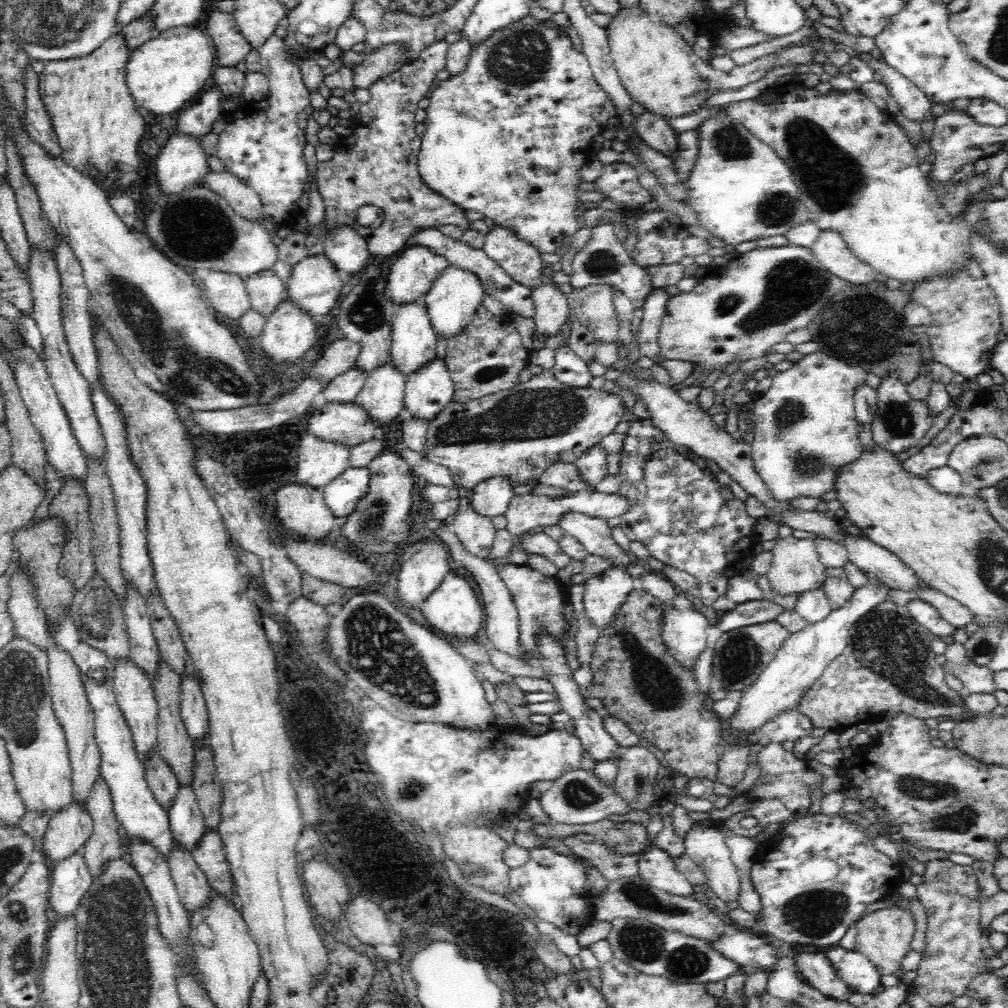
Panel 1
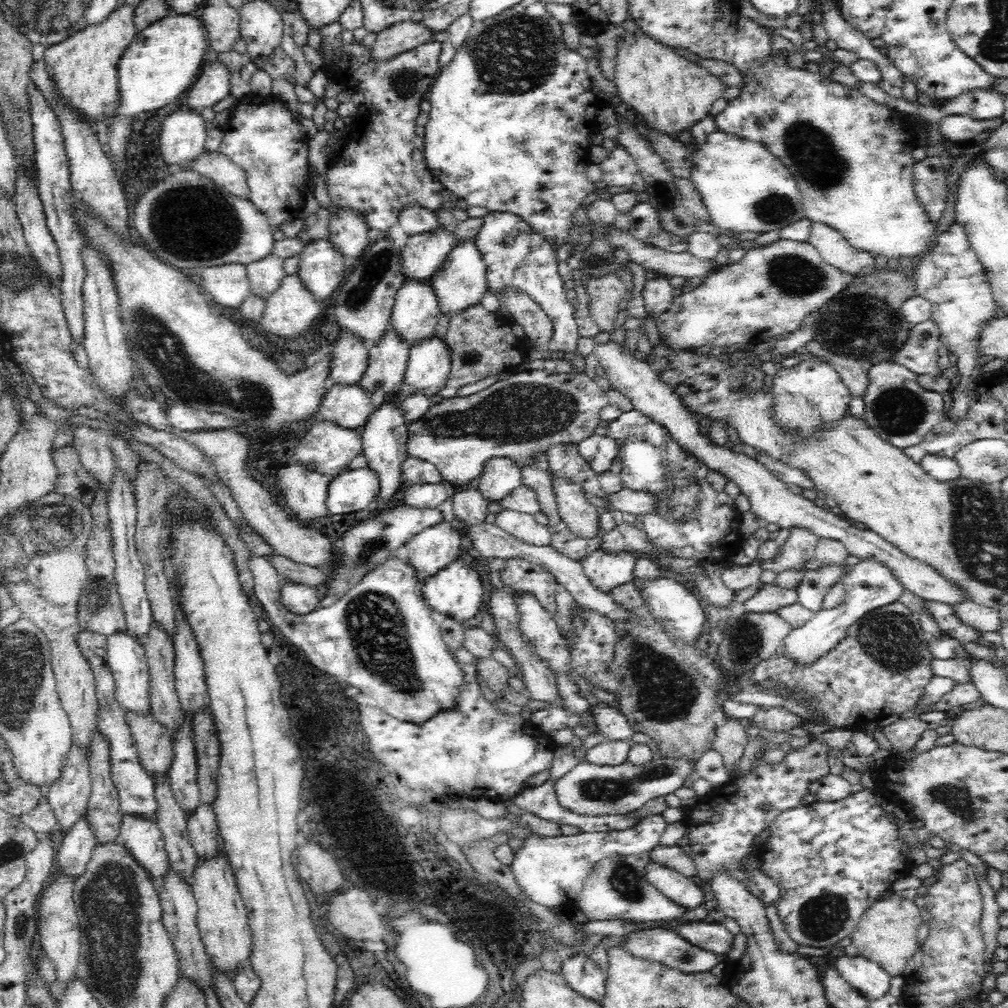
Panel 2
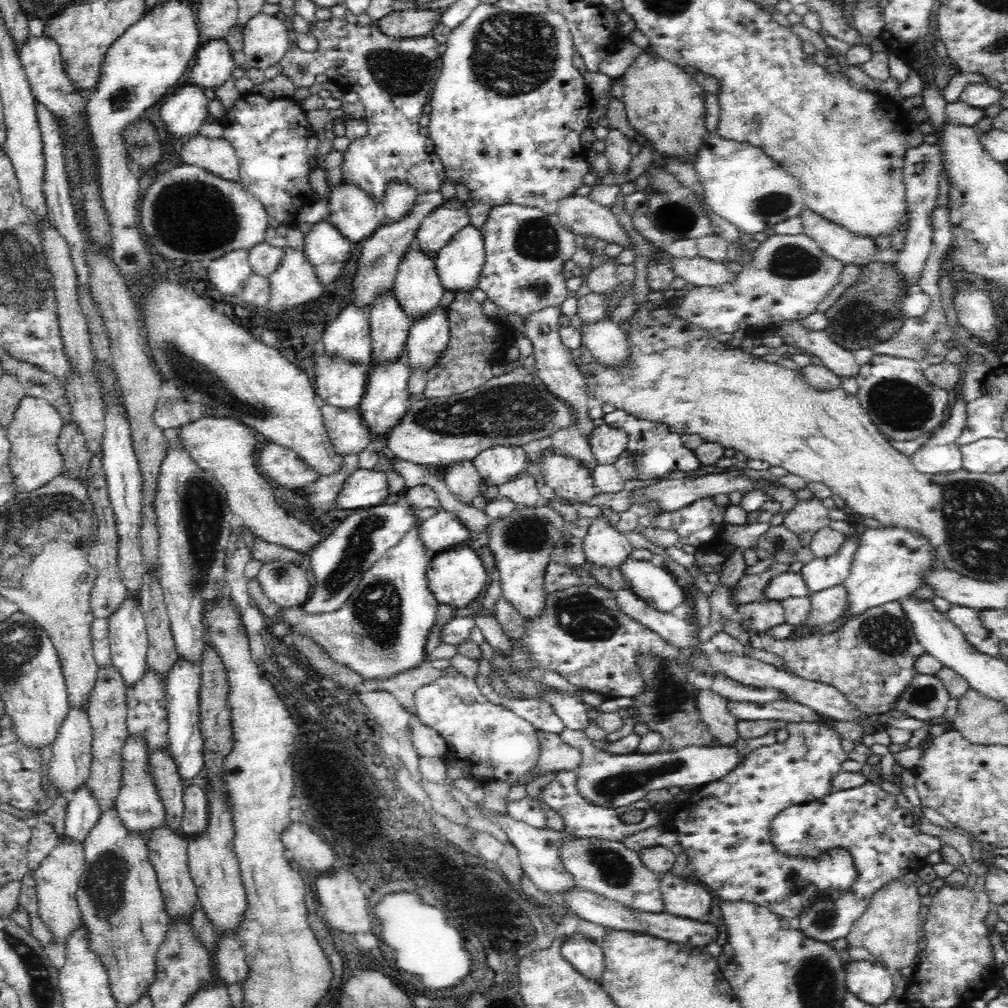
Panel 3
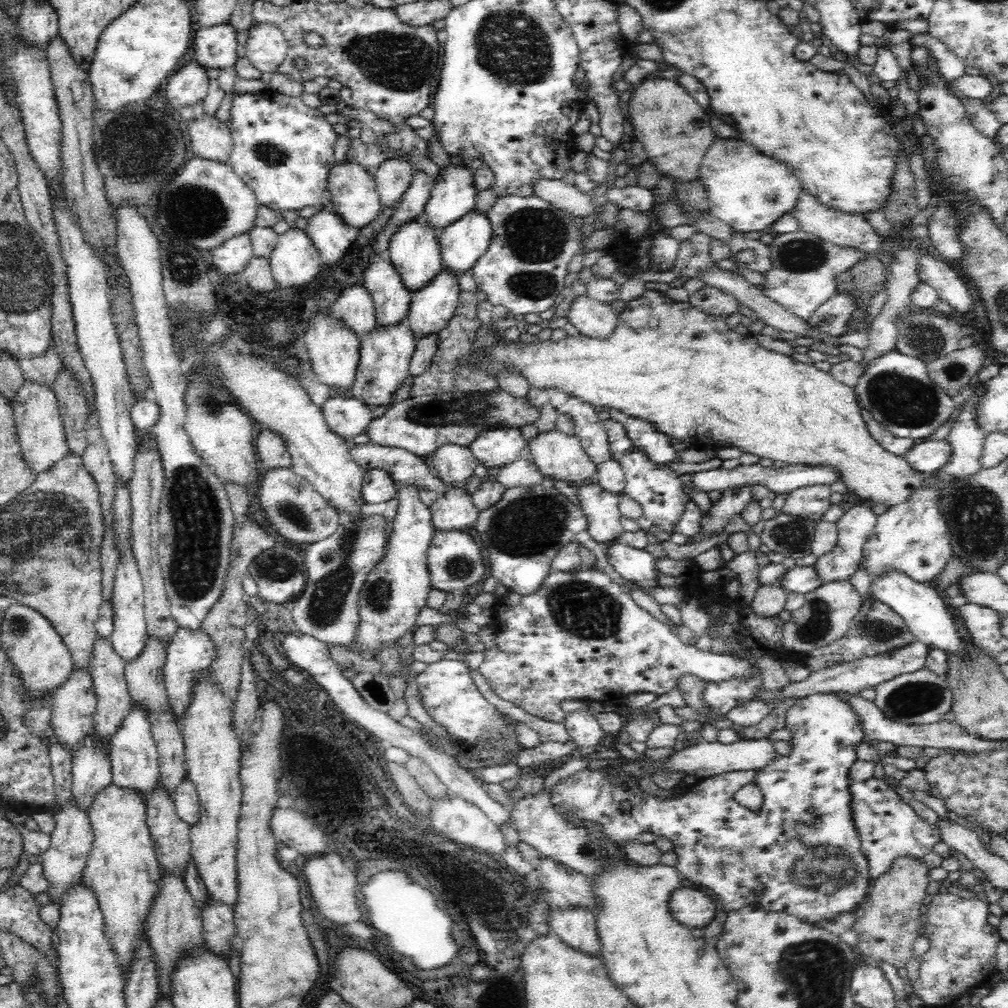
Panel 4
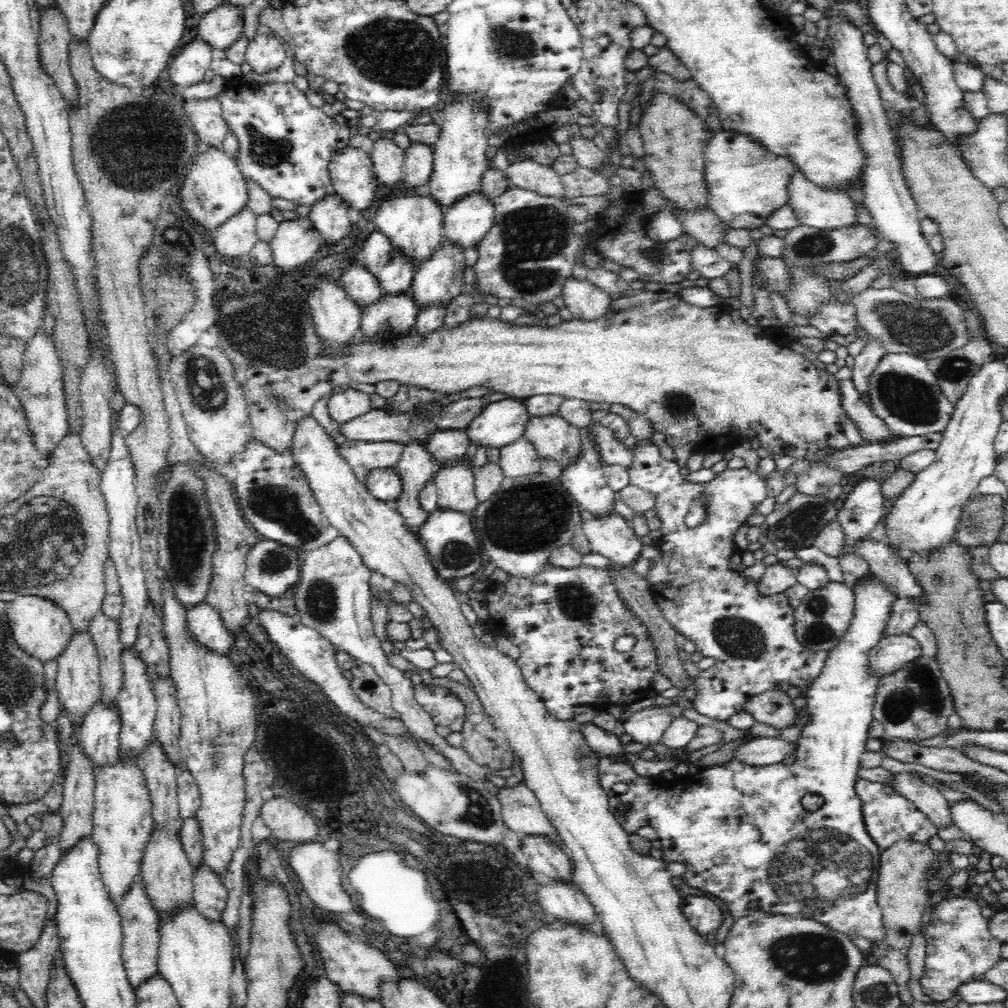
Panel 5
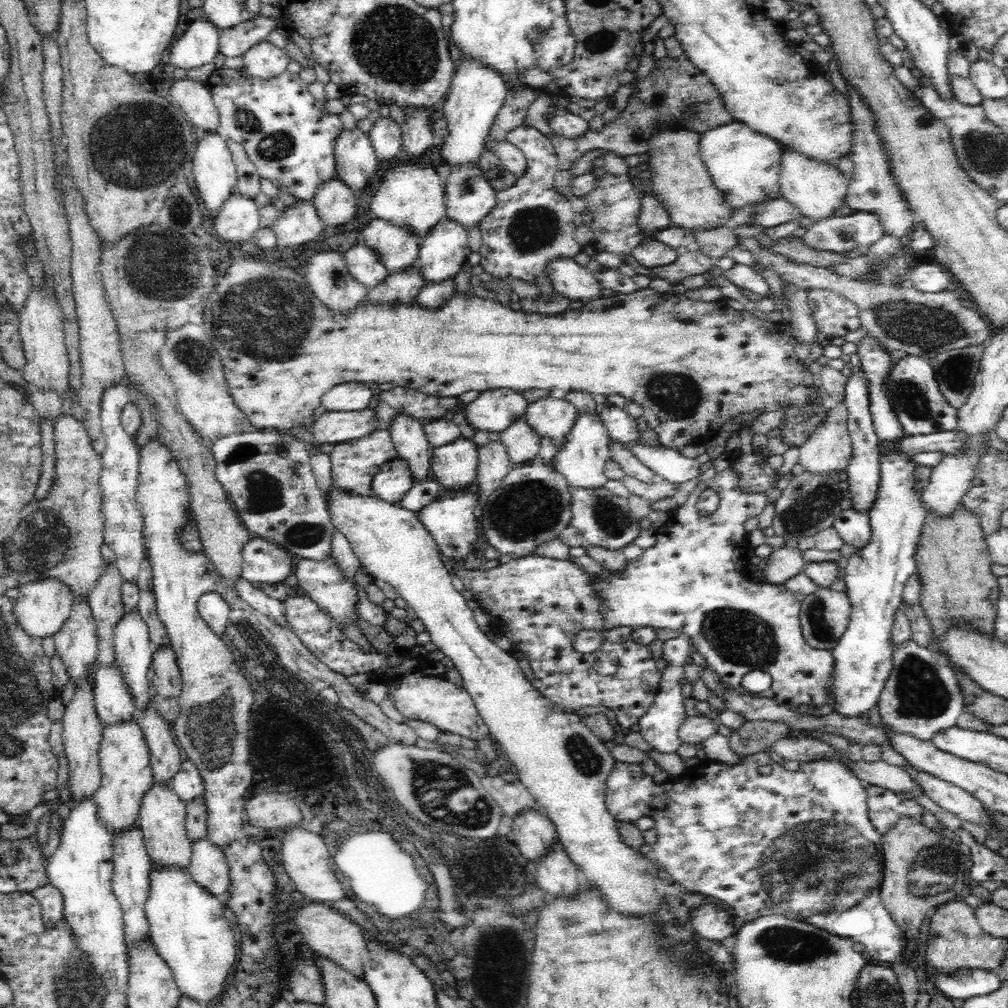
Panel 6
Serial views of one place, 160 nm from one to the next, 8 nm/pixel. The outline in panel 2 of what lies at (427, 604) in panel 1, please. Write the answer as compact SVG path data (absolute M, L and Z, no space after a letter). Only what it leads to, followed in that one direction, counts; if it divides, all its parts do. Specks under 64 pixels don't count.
M466 559L451 562L446 568L430 577L420 588L424 601L435 612L440 612L444 616L452 616L460 623L462 620L476 616L478 608L481 608L482 598L484 598L484 586L480 581L479 570L480 568L474 562Z

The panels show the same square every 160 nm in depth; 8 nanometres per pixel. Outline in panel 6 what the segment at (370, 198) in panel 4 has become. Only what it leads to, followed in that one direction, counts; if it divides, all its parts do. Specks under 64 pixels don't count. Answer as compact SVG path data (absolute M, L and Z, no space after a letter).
M358 127L353 130L344 129L339 134L335 142L335 161L338 180L342 181L342 184L348 185L348 188L354 191L368 186L369 180L374 178L377 171L381 168L370 137Z

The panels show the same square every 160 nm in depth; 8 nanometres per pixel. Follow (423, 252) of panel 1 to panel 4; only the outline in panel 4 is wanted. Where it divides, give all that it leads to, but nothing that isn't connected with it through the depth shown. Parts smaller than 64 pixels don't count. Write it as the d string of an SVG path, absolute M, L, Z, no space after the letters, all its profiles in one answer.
M450 160L452 165L439 170L424 210L427 224L438 233L464 218L476 206L478 194L474 170L466 165L466 161Z

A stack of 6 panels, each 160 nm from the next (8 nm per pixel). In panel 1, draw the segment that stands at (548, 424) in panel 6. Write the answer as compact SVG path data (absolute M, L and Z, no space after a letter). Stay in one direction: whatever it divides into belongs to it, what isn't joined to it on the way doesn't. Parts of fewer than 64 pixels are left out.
M564 514L559 525L565 534L581 542L588 553L608 559L610 568L627 569L636 564L630 561L626 549L616 544L610 533L611 528L604 519L586 514Z

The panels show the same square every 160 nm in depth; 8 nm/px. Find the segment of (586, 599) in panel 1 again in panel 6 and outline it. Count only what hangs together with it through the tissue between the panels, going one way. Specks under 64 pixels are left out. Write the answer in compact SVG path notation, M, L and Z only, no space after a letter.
M596 411L578 415L572 428L568 431L566 441L558 448L553 462L554 468L563 474L573 489L600 489L609 479L604 474L605 463L610 458L610 444L608 429L604 426L600 415Z

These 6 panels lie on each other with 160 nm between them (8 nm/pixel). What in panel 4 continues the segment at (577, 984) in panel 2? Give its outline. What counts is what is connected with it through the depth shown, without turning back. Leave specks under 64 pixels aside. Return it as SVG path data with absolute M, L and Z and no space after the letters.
M582 907L549 910L546 916L551 932L562 942L592 957L600 957L602 945L597 931L597 919L592 911Z

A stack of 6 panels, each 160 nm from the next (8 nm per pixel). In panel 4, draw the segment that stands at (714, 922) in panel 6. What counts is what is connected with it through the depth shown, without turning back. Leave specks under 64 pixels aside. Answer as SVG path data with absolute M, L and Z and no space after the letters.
M682 885L672 890L668 906L674 919L699 933L716 916L714 899L703 891Z

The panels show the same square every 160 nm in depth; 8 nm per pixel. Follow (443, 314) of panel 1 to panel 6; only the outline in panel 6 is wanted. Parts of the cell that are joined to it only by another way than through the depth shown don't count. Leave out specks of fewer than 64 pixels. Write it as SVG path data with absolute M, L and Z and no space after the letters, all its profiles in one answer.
M478 164L452 168L444 194L447 218L466 230L479 226L497 203L497 192Z

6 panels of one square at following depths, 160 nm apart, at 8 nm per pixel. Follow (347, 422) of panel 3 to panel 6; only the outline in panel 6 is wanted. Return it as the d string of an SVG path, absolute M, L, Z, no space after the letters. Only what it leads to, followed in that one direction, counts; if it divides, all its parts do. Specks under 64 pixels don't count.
M343 382L324 393L321 404L326 411L359 411L368 408L372 396L372 389L366 383Z

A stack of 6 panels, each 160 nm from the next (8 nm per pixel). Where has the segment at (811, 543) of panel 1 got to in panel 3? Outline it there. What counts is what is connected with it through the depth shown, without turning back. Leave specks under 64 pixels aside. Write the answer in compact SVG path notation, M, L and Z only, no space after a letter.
M817 497L800 500L796 508L790 514L786 514L783 519L783 524L800 537L802 547L809 546L813 534L831 521L828 516L829 510L822 504L822 501Z

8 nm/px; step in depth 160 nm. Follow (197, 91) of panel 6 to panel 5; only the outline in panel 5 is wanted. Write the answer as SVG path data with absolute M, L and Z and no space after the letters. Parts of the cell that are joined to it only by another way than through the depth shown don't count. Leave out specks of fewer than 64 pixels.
M216 97L201 100L184 99L184 108L192 124L190 128L196 132L198 144L202 144L202 148L218 147L226 153L226 157L231 158L223 148L223 140L229 128L223 119L220 101Z

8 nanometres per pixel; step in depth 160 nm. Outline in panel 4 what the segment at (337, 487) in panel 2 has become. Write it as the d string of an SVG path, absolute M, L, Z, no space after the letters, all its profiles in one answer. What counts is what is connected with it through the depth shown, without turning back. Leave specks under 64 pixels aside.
M370 469L364 472L361 496L368 504L388 502L397 496L398 487L386 470Z

